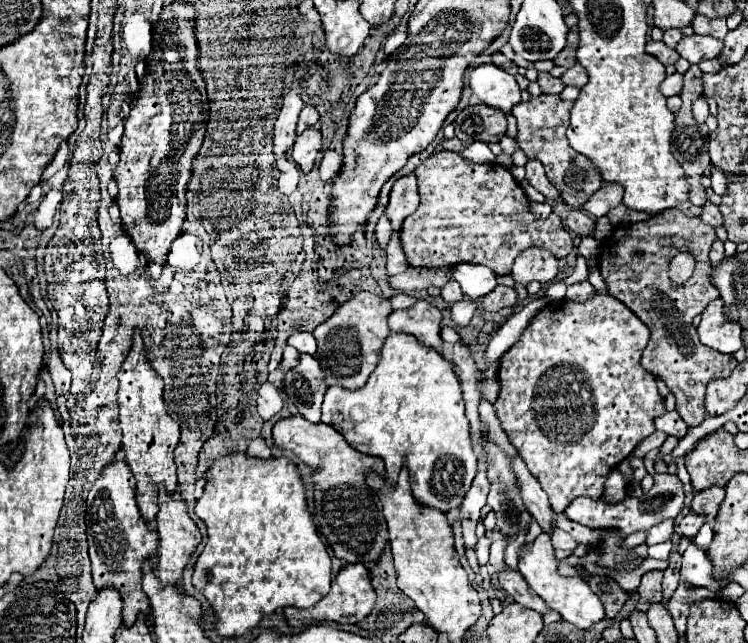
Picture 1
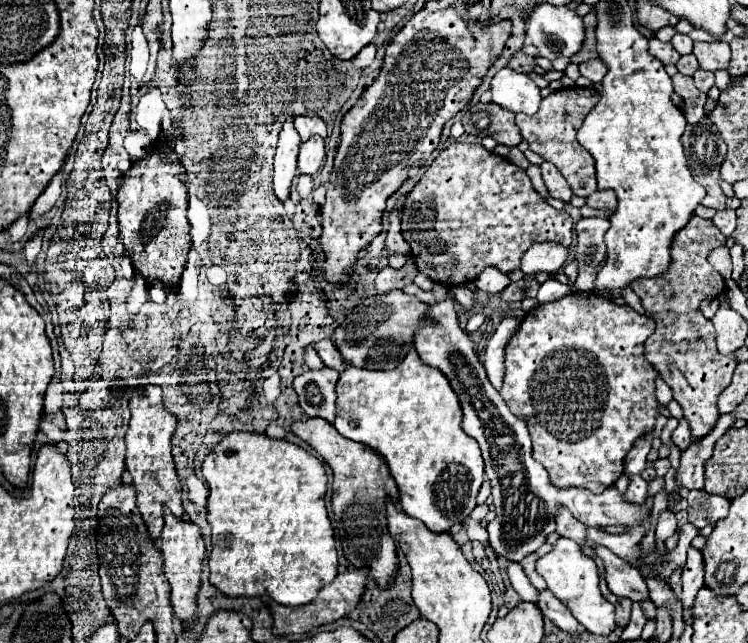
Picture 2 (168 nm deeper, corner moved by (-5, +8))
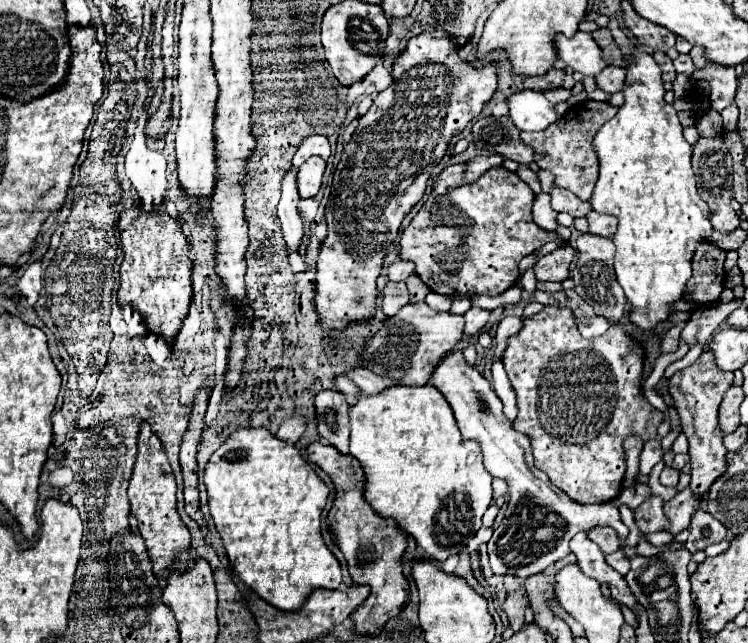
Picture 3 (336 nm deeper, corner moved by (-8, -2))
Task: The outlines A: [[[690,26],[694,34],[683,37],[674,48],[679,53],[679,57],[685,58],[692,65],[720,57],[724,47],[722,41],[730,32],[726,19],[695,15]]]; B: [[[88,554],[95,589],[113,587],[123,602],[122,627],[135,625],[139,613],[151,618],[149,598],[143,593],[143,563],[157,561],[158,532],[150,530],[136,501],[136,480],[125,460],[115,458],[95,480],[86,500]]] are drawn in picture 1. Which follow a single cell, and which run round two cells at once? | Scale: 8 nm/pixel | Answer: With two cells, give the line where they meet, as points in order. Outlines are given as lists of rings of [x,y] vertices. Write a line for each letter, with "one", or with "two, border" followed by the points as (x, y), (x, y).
A: two, border (694, 34), (711, 35), (721, 41)
B: one

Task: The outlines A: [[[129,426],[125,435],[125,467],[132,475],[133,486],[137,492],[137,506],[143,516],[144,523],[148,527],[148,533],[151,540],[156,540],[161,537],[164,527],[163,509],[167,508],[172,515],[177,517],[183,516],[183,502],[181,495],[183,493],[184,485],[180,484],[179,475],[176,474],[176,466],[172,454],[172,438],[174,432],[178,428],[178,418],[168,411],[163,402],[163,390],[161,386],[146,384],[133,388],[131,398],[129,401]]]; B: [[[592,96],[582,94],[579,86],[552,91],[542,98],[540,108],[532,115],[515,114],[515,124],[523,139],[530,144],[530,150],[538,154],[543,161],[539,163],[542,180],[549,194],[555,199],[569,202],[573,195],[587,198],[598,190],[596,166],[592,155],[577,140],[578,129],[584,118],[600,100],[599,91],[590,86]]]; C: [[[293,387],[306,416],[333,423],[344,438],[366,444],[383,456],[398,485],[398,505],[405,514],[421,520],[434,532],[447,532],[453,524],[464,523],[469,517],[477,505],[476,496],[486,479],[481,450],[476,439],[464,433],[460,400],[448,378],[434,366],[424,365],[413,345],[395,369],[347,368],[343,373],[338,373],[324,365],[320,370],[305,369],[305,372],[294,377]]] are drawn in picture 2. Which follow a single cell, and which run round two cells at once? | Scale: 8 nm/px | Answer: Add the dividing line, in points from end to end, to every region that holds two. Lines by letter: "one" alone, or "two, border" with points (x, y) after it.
A: one
B: two, border (543, 161), (547, 159), (557, 169), (573, 194)
C: two, border (339, 373), (334, 386), (336, 396), (334, 407), (336, 413), (333, 422)

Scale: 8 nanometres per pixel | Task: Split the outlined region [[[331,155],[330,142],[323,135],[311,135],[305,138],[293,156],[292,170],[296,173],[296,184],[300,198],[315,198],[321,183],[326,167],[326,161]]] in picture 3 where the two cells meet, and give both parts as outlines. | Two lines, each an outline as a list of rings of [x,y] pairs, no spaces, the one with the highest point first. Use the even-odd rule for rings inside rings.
[[[311,135],[305,138],[293,156],[292,170],[299,169],[311,156],[319,156],[327,161],[331,155],[330,142],[323,135]]]
[[[311,156],[299,169],[295,170],[296,184],[300,198],[315,198],[326,167],[326,161],[319,156]]]

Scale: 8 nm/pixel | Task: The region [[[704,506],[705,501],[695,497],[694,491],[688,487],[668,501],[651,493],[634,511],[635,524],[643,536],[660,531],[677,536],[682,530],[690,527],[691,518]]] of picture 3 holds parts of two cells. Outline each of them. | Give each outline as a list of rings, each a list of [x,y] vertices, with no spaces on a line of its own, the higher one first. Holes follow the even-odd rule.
[[[690,488],[681,490],[673,499],[666,501],[663,505],[665,517],[669,519],[667,527],[664,528],[666,533],[677,536],[682,530],[690,527],[691,518],[705,506],[705,501],[695,497],[694,491]]]
[[[651,493],[651,496],[636,508],[634,519],[641,535],[664,531],[667,527],[669,519],[665,517],[663,505],[665,505],[665,498]]]

